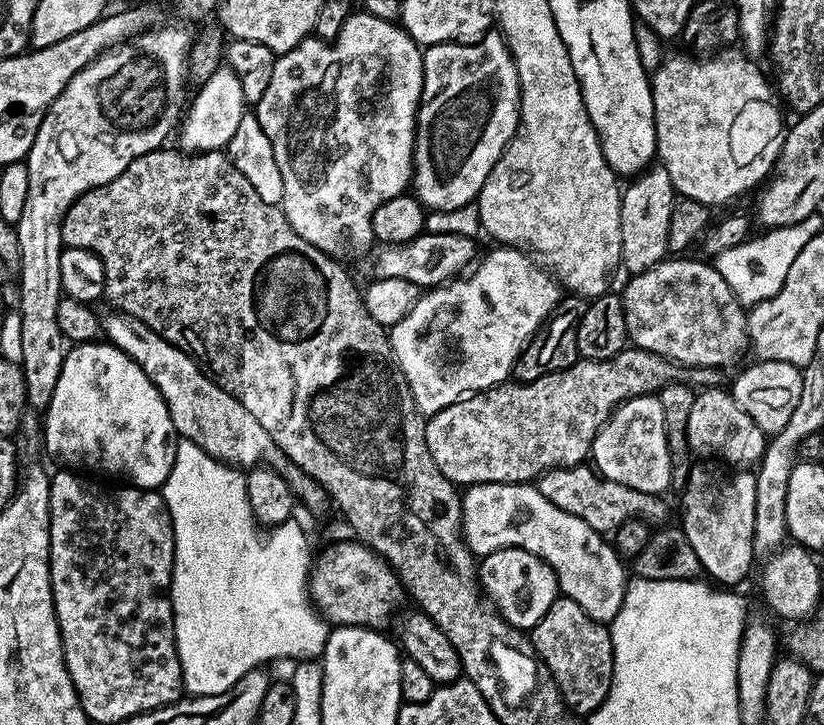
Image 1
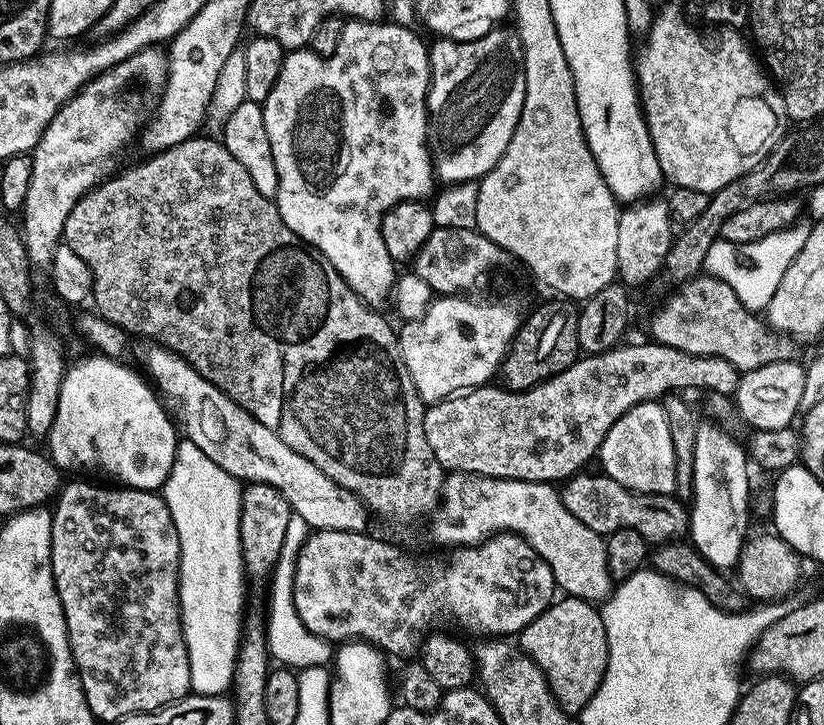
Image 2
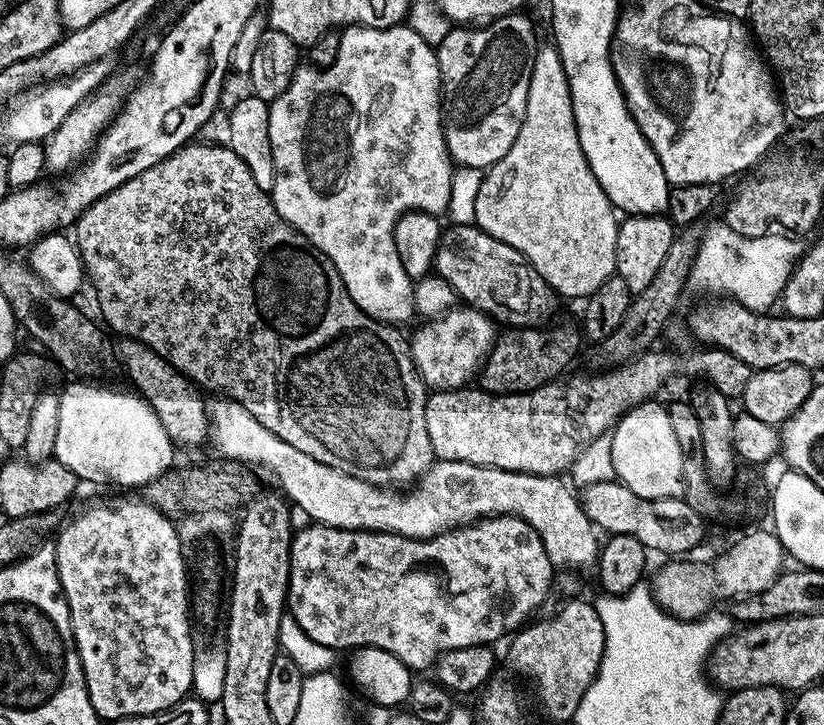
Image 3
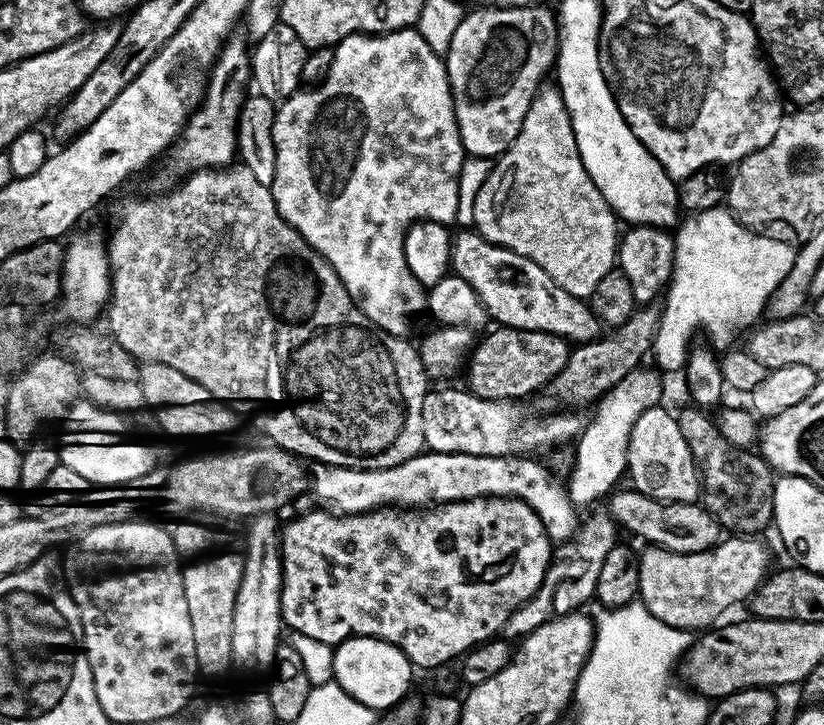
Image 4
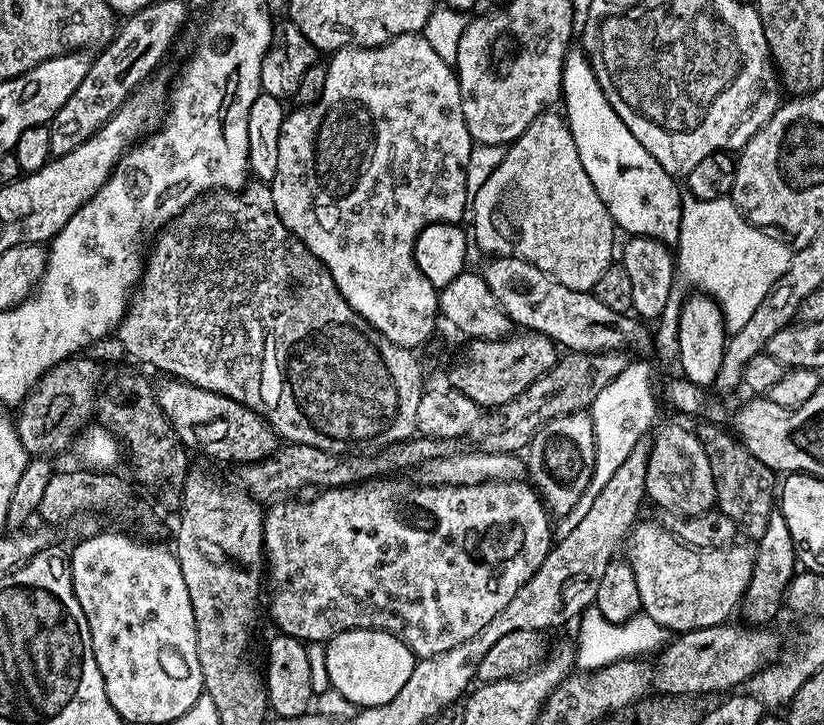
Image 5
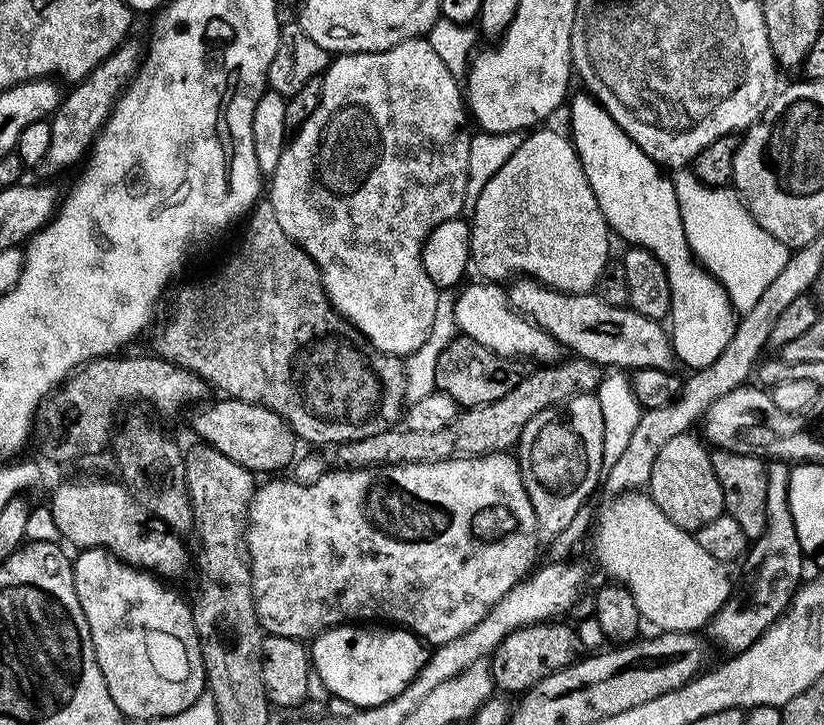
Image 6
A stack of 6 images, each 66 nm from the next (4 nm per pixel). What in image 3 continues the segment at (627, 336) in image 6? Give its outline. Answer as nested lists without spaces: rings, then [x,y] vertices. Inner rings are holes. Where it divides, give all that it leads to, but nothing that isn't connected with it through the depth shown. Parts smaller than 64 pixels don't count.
[[[453,223],[451,227],[445,227],[440,233],[440,245],[436,251],[434,265],[435,275],[442,277],[465,305],[487,314],[493,321],[501,320],[504,326],[514,328],[543,325],[547,321],[544,319],[555,310],[558,296],[542,278],[542,274],[534,270],[532,263],[521,252],[514,250],[514,246],[506,246],[506,242],[498,242],[498,238],[486,234],[475,224]]]

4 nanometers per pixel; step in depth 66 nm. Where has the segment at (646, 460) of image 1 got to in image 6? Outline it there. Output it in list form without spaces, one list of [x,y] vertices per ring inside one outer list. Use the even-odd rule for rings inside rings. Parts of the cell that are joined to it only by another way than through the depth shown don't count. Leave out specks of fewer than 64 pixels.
[[[685,434],[670,438],[670,442],[658,450],[654,470],[646,485],[652,501],[662,510],[662,514],[666,514],[666,518],[670,518],[670,522],[679,528],[689,530],[706,526],[706,522],[714,522],[714,518],[725,515],[722,486],[718,486],[709,449],[694,437]]]

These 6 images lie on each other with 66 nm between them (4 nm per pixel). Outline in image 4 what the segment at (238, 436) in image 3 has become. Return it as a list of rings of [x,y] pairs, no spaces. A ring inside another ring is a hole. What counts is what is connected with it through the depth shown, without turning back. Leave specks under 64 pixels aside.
[[[425,450],[393,468],[382,470],[362,470],[361,468],[333,468],[326,464],[316,464],[312,472],[312,492],[321,500],[325,509],[342,516],[356,516],[359,512],[370,512],[373,508],[385,506],[407,506],[420,510],[425,506],[452,504],[455,500],[473,500],[479,496],[512,496],[526,502],[538,514],[548,539],[563,542],[572,539],[578,531],[578,508],[572,504],[563,483],[552,480],[547,470],[539,464],[539,459],[528,456],[475,456],[461,452],[433,452]]]

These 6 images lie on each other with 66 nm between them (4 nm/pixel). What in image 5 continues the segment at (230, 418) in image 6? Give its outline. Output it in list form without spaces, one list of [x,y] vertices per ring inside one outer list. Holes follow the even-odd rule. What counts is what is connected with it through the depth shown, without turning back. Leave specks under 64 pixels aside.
[[[168,378],[165,381],[161,388],[155,389],[156,401],[185,448],[197,448],[212,460],[233,460],[236,466],[256,464],[278,450],[276,432],[253,408],[242,406],[217,392],[186,384],[183,380]]]

